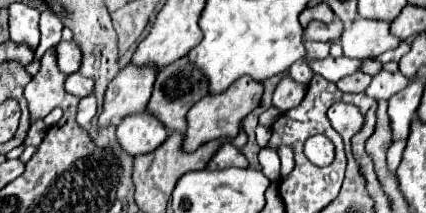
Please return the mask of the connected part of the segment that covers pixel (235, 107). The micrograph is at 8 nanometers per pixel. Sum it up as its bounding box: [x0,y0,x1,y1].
[183,76,263,152]

